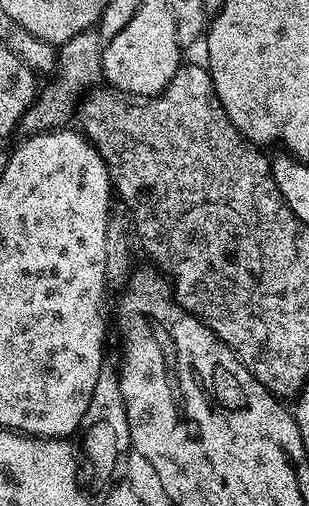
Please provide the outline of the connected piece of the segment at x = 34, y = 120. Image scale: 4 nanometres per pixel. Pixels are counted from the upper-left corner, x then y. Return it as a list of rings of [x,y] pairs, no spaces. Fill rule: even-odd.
[[[85,29],[76,35],[72,35],[72,39],[68,39],[60,46],[58,51],[58,68],[56,70],[56,78],[62,85],[50,85],[46,90],[37,94],[33,105],[28,107],[28,111],[23,115],[20,122],[20,129],[23,134],[33,135],[36,133],[48,133],[56,129],[63,128],[67,124],[66,121],[75,116],[76,98],[79,96],[78,89],[86,91],[95,84],[94,80],[102,77],[102,47],[103,40],[94,29]]]

